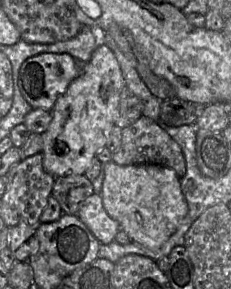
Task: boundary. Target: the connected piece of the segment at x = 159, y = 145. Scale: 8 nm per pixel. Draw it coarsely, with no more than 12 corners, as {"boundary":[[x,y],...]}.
{"boundary":[[142,115],[122,129],[119,165],[172,168],[182,179],[179,144]]}

